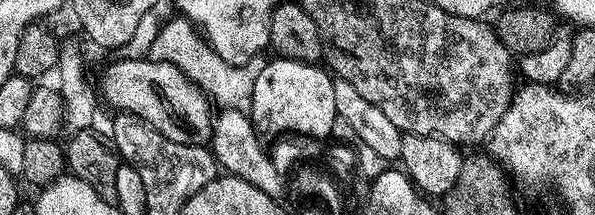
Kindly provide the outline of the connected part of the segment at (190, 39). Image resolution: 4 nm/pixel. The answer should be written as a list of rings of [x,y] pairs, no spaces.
[[[176,17],[164,24],[161,32],[155,37],[151,45],[148,58],[154,63],[170,63],[178,67],[191,82],[196,83],[210,100],[229,105],[236,93],[237,87],[251,89],[255,85],[255,77],[259,77],[261,67],[257,65],[246,65],[242,68],[232,67],[223,57],[213,52],[213,48],[199,34],[198,28],[184,17]]]

